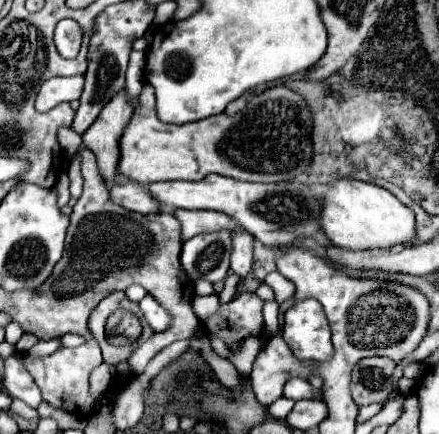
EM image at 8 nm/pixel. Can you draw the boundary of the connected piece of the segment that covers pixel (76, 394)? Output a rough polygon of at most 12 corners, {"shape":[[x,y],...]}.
{"shape":[[94,339],[30,363],[16,355],[52,407],[94,413],[88,375],[102,363]]}

